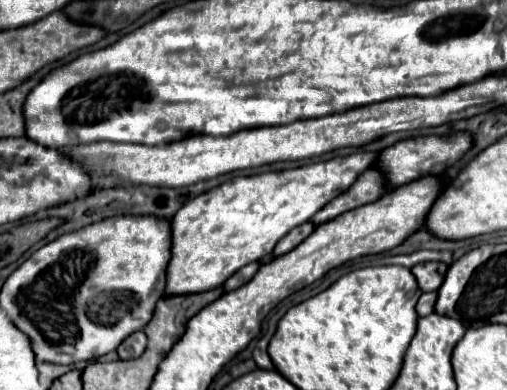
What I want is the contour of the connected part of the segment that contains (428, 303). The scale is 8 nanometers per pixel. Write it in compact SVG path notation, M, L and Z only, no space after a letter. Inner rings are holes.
M423 293L423 295L419 297L419 303L417 303L417 315L419 315L419 317L427 317L429 313L433 313L435 299L437 299L435 293Z

